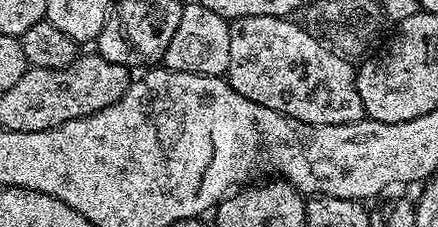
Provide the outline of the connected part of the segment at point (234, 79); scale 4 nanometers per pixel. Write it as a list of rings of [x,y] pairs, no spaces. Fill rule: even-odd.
[[[247,16],[231,21],[228,25],[228,85],[238,90],[242,98],[250,98],[250,102],[258,106],[266,106],[283,116],[293,116],[307,124],[353,124],[356,120],[365,119],[361,95],[356,85],[357,69],[348,65],[351,63],[329,47],[323,39],[320,41],[318,37],[311,36],[302,25],[295,24],[294,21],[295,19],[283,16]]]

